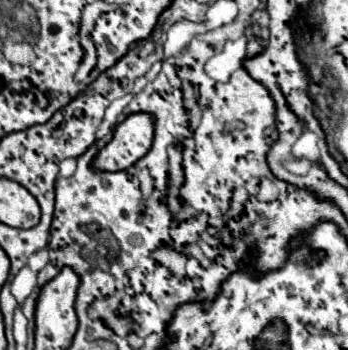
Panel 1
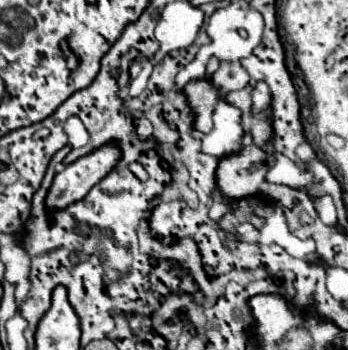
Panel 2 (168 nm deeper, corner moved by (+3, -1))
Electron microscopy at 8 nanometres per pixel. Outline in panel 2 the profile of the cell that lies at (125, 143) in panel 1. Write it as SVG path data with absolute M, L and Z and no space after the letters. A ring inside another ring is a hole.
M108 144L64 166L54 176L44 204L48 206L50 212L54 212L64 210L64 206L70 206L72 202L82 200L88 194L88 190L116 166L118 160L120 160L118 146Z

